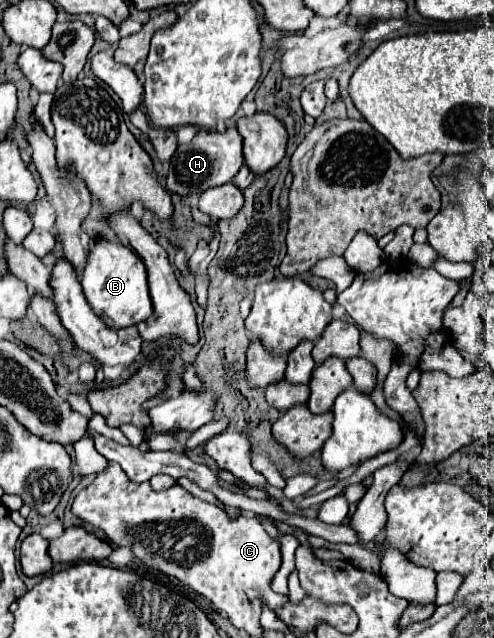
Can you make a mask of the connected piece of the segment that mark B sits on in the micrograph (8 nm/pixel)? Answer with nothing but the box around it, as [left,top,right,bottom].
[81,240,153,330]

